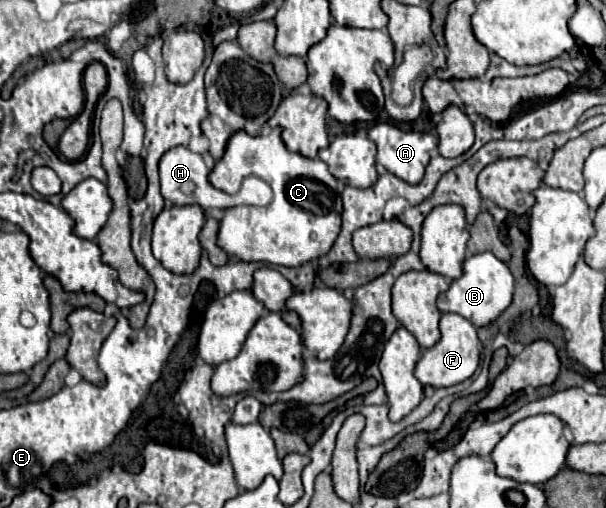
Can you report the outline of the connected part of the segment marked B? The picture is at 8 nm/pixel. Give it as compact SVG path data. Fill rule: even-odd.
M490 251L470 255L464 261L464 273L462 277L454 279L450 289L440 293L438 297L438 309L442 313L458 313L466 317L474 327L486 327L498 319L498 315L512 303L514 293L514 277L510 269L496 259Z

